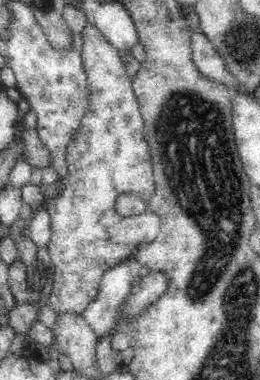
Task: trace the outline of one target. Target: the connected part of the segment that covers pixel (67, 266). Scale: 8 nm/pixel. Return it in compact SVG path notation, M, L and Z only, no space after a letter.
M88 19L82 34L82 58L89 84L90 104L78 126L76 136L66 148L68 174L59 178L61 184L57 196L47 198L44 202L52 226L52 235L46 247L54 263L54 288L48 301L56 316L66 311L83 314L85 306L96 300L100 280L106 269L128 260L143 242L158 238L161 225L160 218L154 213L121 216L114 208L120 194L137 194L138 199L147 201L153 193L155 180L150 145L145 135L139 102L133 91L132 77L125 69L121 52Z

